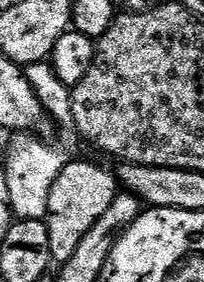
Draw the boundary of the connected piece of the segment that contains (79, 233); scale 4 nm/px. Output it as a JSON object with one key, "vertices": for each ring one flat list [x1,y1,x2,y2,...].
{"vertices":[[71,162,64,165,63,171,57,176,53,188,49,192,49,208,47,209,47,231,49,232,49,248,51,261,62,264,73,256,74,249,81,242,85,232,97,224,97,220,109,204,113,204,117,193,117,178,103,166,95,162]]}

